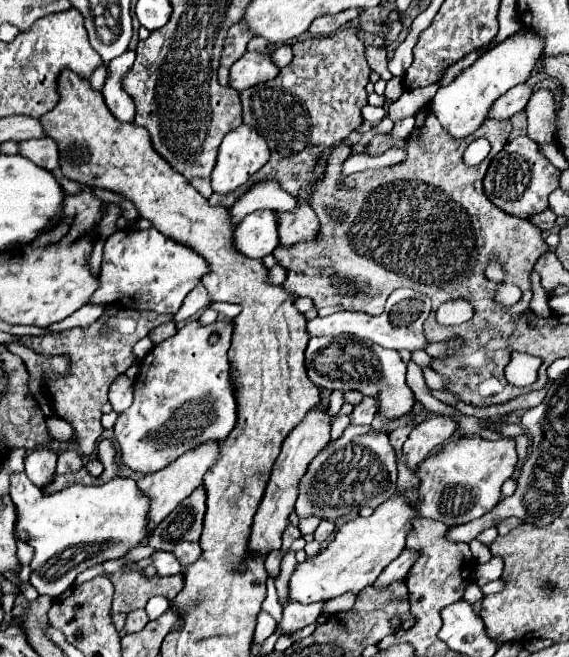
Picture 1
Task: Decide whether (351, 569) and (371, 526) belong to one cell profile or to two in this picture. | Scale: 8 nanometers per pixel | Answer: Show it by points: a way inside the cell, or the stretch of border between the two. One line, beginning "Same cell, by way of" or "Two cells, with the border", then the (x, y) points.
Same cell, by way of (364, 560)

